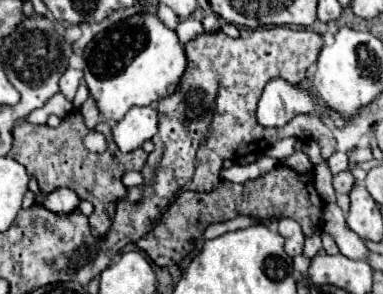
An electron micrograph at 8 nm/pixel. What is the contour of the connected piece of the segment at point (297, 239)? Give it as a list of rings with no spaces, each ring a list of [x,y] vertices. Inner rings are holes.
[[[280,218],[278,220],[278,232],[284,236],[284,250],[288,256],[302,254],[304,234],[302,234],[298,222],[294,222],[290,218]]]

